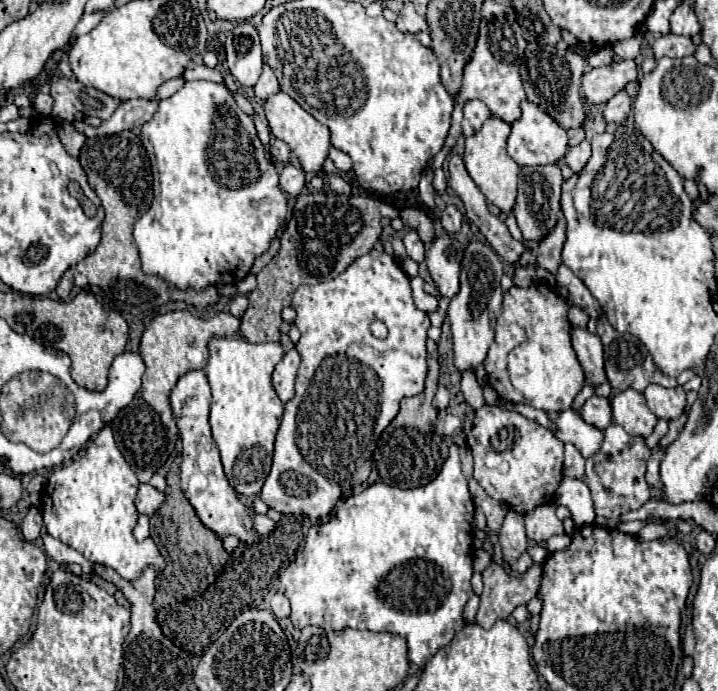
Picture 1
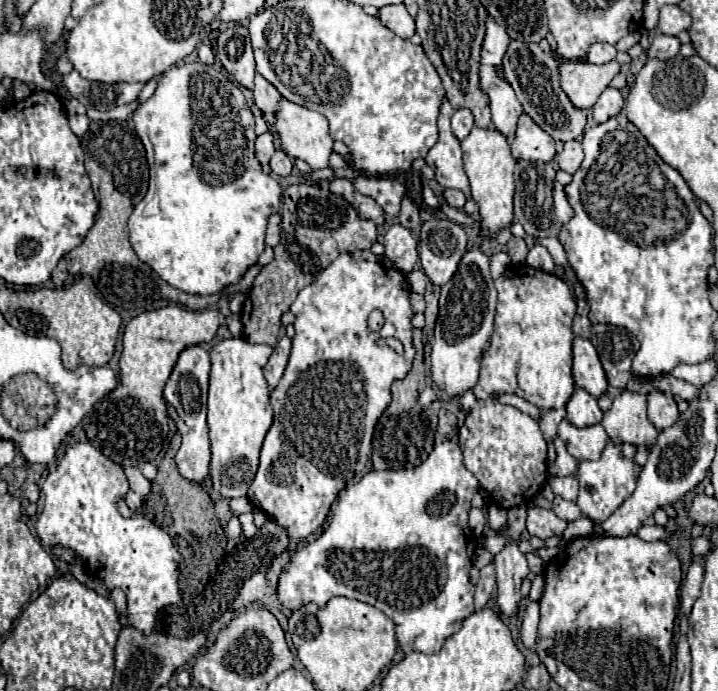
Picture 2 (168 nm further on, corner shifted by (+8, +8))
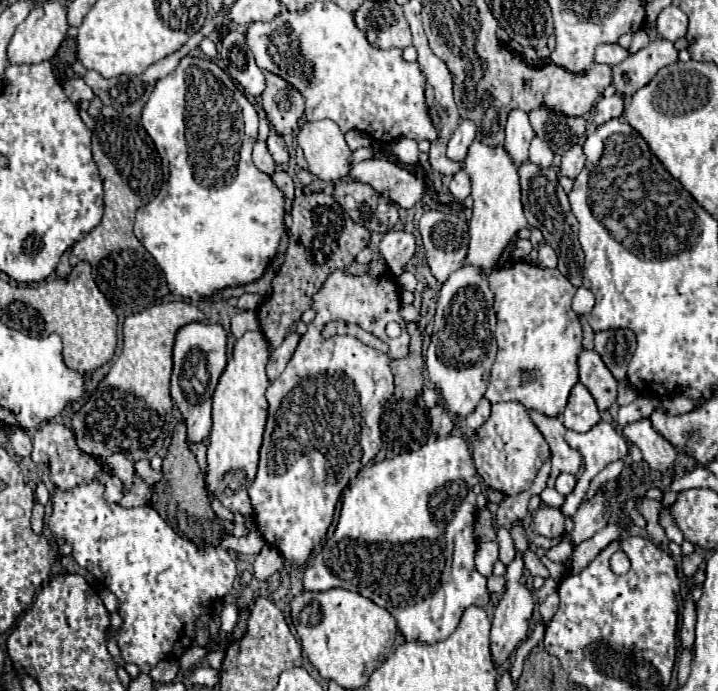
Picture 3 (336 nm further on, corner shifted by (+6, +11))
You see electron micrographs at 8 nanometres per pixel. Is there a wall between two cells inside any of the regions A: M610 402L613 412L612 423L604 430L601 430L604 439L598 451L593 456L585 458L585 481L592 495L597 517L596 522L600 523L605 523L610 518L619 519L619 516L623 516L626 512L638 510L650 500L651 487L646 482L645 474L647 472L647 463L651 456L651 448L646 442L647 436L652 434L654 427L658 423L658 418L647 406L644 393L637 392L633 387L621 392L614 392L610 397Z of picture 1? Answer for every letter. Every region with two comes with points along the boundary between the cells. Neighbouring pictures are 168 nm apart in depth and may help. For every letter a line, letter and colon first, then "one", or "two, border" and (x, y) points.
A: two, border (612, 423), (618, 423), (631, 434), (646, 437)

